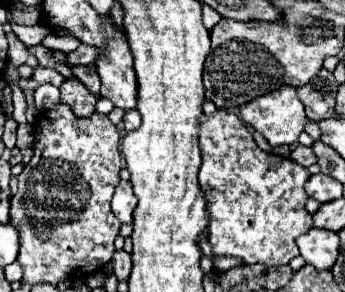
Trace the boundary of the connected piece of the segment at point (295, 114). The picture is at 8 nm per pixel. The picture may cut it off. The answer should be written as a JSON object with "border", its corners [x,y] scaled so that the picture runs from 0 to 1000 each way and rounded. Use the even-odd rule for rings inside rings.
{"border":[[[823,295],[817,308],[794,308],[788,322],[765,322],[719,356],[707,356],[696,370],[696,397],[713,425],[725,425],[742,452],[754,452],[783,500],[841,500],[864,486],[864,466],[881,452],[887,438],[887,370],[875,363],[858,301],[846,295]]]}

